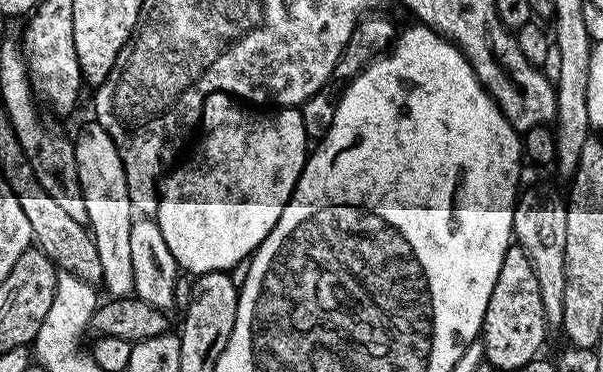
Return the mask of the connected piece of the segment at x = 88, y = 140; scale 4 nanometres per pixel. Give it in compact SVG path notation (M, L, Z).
M90 120L78 132L74 140L77 178L81 184L85 209L88 212L87 227L99 251L103 289L111 299L129 299L134 293L135 279L132 269L129 235L135 215L128 195L127 175L123 160L111 135L96 120Z

